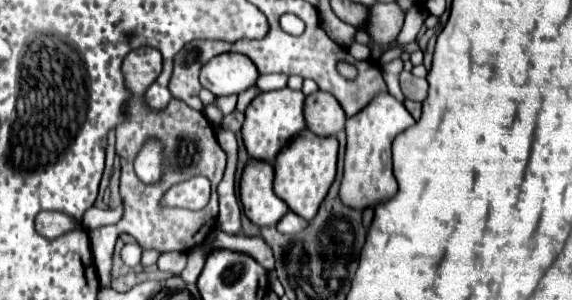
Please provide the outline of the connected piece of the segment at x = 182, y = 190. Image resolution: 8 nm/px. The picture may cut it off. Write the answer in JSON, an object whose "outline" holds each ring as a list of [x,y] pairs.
{"outline":[[[196,177],[196,179],[188,179],[184,183],[172,185],[164,197],[162,197],[162,205],[164,207],[182,207],[182,209],[204,209],[208,205],[210,199],[210,183],[204,177]]]}

